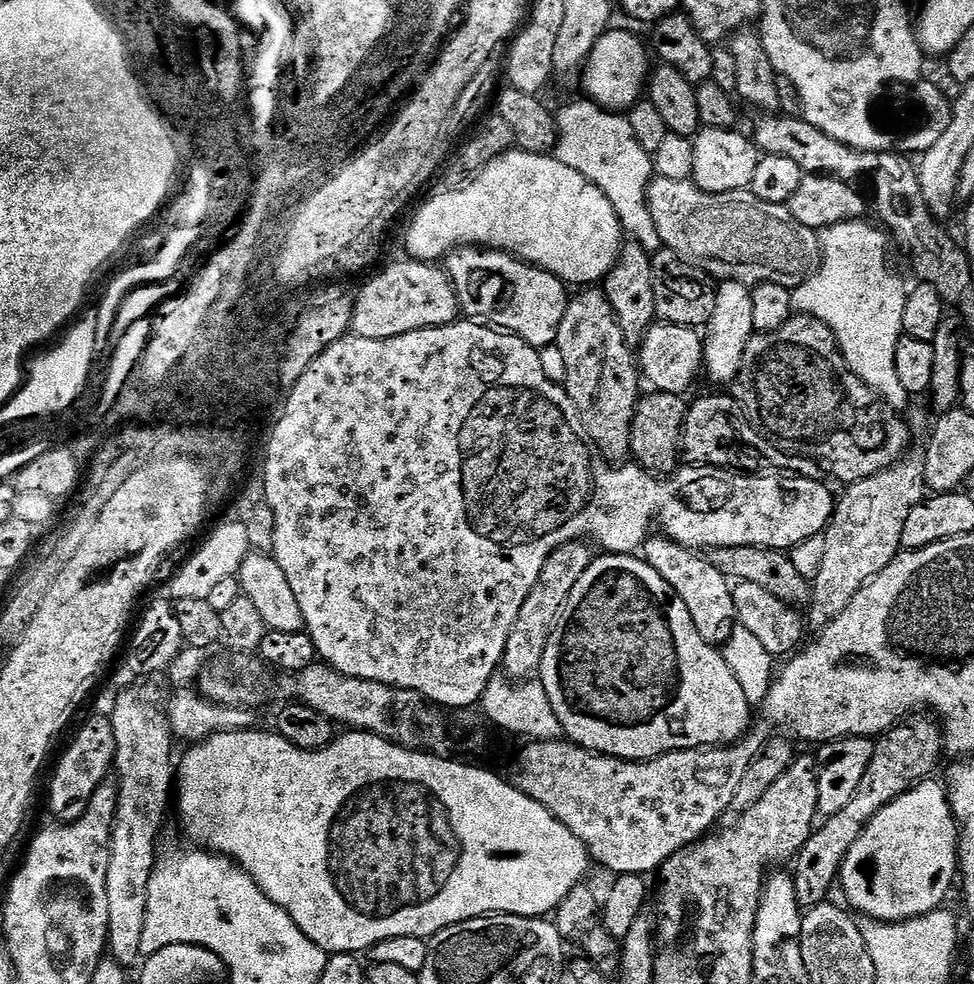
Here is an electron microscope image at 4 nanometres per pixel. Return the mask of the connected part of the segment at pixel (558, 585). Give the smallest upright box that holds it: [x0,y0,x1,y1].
[502,540,593,682]

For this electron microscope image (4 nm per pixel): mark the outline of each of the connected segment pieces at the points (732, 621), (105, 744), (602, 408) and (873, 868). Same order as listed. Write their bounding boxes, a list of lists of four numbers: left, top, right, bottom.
[[642,538,738,646],[48,715,116,824],[554,290,642,462],[839,782,958,922]]

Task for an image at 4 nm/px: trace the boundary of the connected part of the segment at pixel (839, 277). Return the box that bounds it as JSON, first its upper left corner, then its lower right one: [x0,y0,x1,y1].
[791,219,910,410]

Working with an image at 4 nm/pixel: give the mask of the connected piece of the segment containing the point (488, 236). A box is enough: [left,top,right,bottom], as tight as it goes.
[404,150,622,286]

